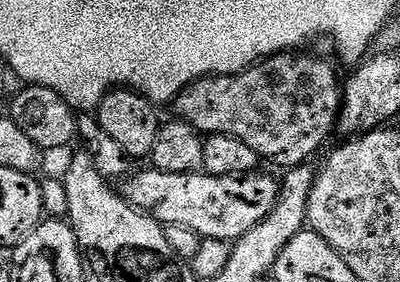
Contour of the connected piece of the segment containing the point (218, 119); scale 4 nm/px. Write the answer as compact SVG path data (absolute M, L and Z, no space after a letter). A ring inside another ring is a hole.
M305 52L274 54L239 74L210 76L191 83L176 99L175 107L181 113L178 115L201 131L202 135L226 134L251 144L258 159L270 158L284 168L306 165L310 161L309 157L337 130L343 86L339 78L337 82L336 68L327 59L301 53Z

